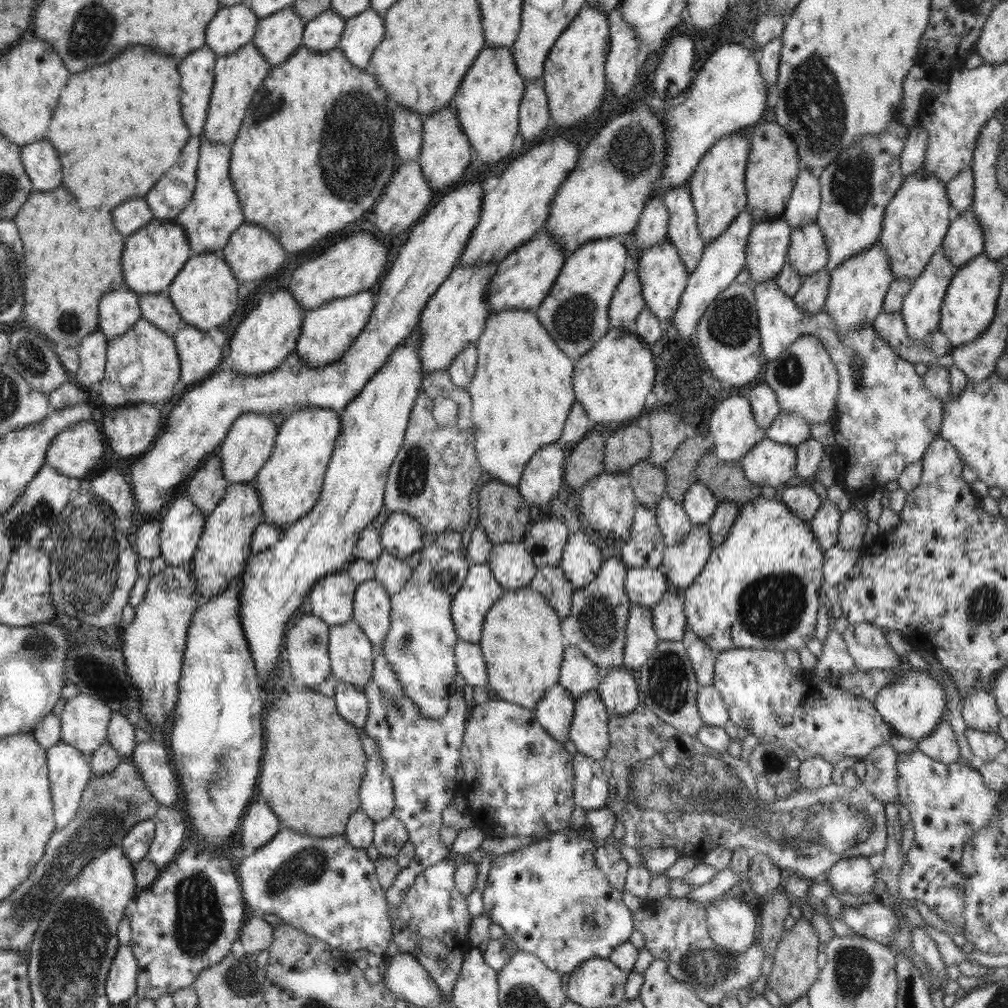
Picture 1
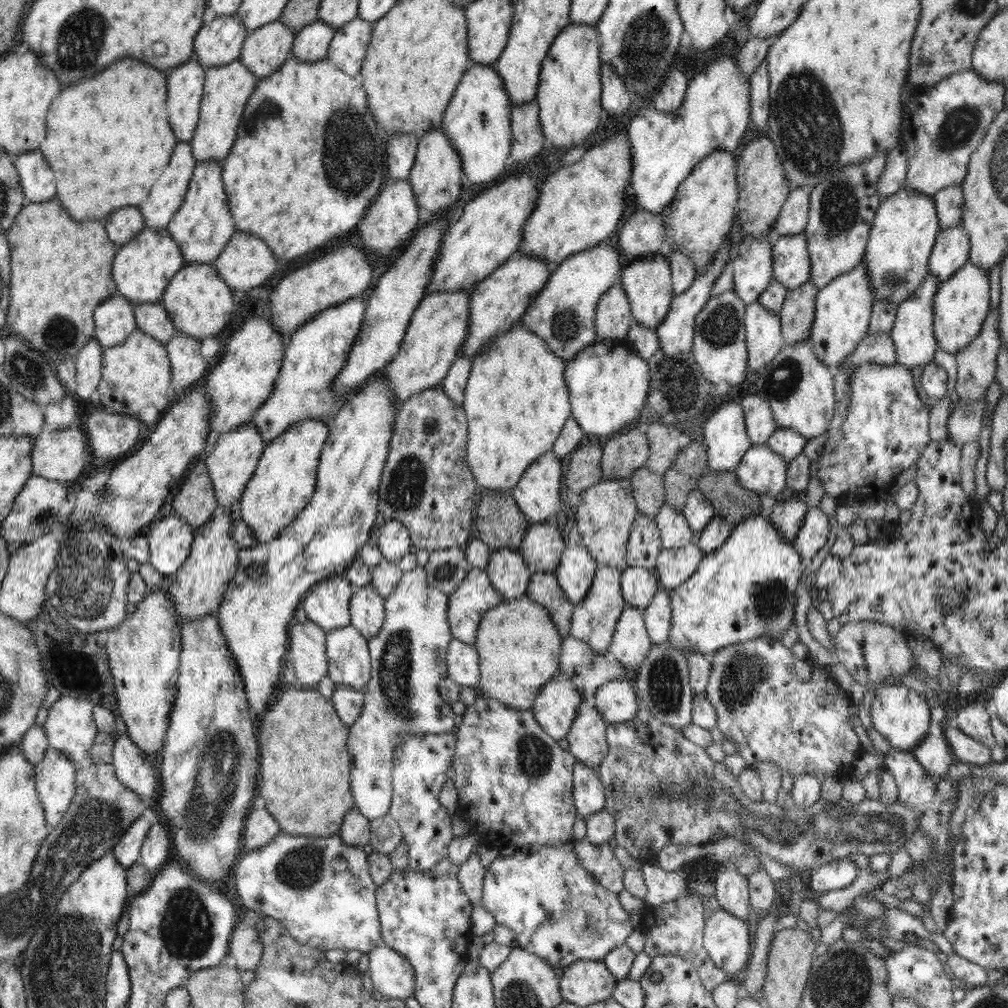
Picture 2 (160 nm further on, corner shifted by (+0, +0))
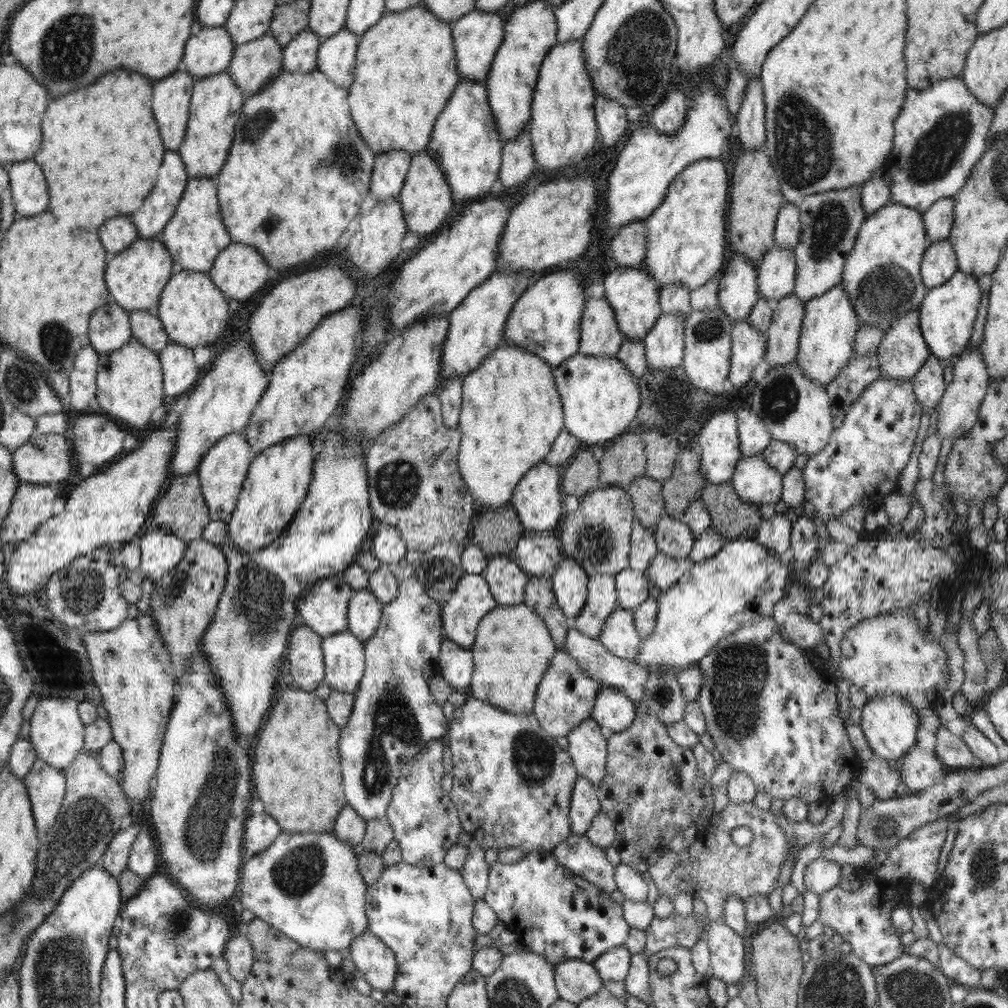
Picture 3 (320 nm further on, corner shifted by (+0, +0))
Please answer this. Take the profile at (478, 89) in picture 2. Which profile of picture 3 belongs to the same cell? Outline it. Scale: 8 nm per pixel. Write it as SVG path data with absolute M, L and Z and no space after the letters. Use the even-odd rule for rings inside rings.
M464 79L458 83L446 107L436 117L431 139L425 150L439 160L454 201L463 200L466 204L497 191L503 141L488 105L484 82Z

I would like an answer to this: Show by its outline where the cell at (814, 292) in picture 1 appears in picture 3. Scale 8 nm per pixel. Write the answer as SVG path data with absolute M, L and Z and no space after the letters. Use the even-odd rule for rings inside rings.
M790 294L777 302L770 302L772 312L772 324L767 331L768 344L766 344L765 367L782 366L795 361L800 344L800 332L802 332L802 320L804 320L804 305L795 294Z

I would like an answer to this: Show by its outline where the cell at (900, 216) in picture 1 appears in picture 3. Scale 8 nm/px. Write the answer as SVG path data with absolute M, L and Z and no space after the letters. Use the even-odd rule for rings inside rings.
M892 202L865 218L840 282L860 325L888 330L896 319L920 307L928 292L921 279L922 255L928 245L924 225L922 212Z

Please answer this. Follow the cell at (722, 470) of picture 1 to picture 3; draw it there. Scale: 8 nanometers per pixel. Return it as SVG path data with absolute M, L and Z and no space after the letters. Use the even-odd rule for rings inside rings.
M730 481L722 484L706 484L699 497L710 513L710 527L727 541L742 540L745 536L755 535L759 524L763 521L759 505L740 500Z

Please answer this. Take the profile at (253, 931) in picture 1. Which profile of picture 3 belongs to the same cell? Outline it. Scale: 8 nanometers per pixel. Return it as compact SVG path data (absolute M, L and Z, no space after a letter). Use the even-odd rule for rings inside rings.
M233 935L226 943L223 957L228 963L228 972L232 978L244 984L254 964L254 951L246 936Z

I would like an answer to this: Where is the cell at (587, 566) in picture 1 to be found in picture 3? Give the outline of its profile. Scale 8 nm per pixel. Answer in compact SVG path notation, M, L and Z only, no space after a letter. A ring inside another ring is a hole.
M564 557L550 577L556 604L570 621L580 614L586 604L589 577L579 562L569 557Z

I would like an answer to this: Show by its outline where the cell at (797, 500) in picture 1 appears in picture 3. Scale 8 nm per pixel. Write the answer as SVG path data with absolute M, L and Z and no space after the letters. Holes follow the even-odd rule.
M782 513L763 519L754 535L758 544L765 546L775 556L787 557L791 545L792 523Z

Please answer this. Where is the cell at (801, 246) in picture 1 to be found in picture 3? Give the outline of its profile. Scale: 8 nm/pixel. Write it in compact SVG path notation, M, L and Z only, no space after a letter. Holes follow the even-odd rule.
M772 247L757 265L757 289L760 297L777 302L793 294L796 261L793 248Z

